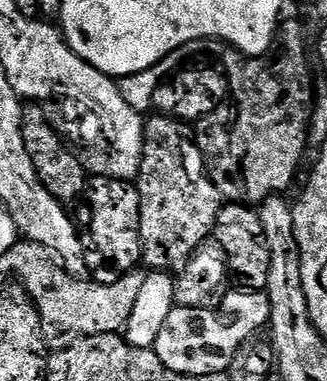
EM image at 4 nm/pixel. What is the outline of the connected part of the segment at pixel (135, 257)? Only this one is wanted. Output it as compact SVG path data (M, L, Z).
M109 176L93 177L86 190L88 210L92 213L92 242L104 257L104 266L113 270L113 275L123 276L141 265L144 245L140 242L140 191L131 181Z

